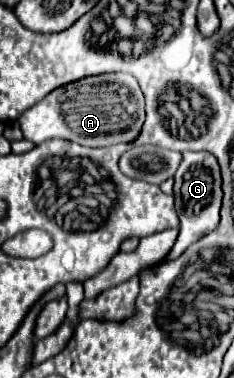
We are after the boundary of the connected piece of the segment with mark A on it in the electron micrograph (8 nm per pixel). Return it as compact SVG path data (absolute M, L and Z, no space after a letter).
M110 72L88 76L50 92L42 102L20 116L24 138L42 144L52 138L64 138L82 146L110 146L130 142L144 124L144 94L138 80L128 72Z

